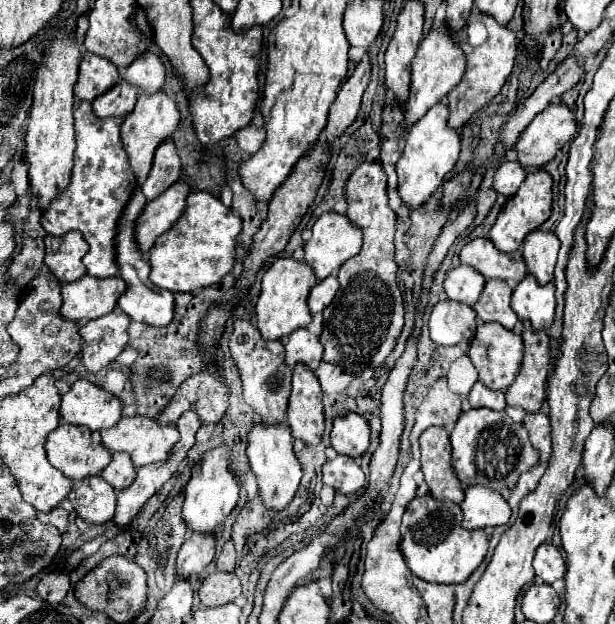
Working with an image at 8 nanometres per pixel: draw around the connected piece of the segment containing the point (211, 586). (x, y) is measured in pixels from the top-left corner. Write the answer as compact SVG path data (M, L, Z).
M212 572L204 578L198 594L204 606L214 608L214 606L224 606L234 602L242 594L242 586L234 574Z

